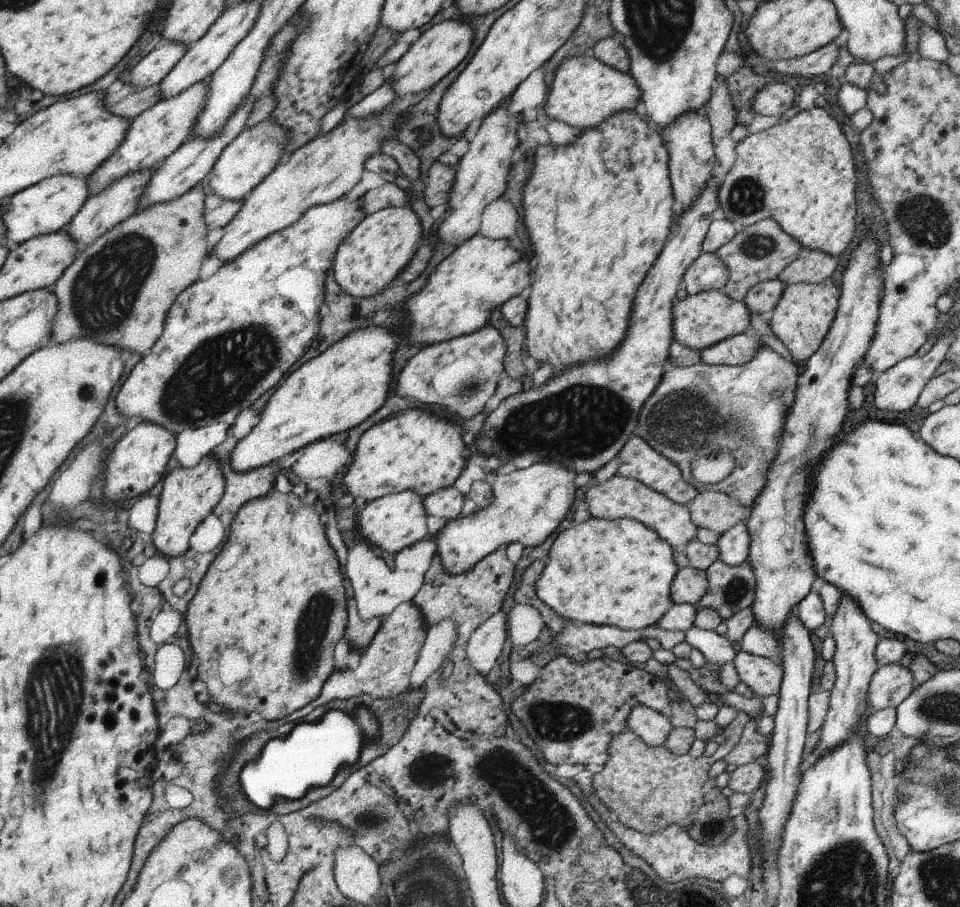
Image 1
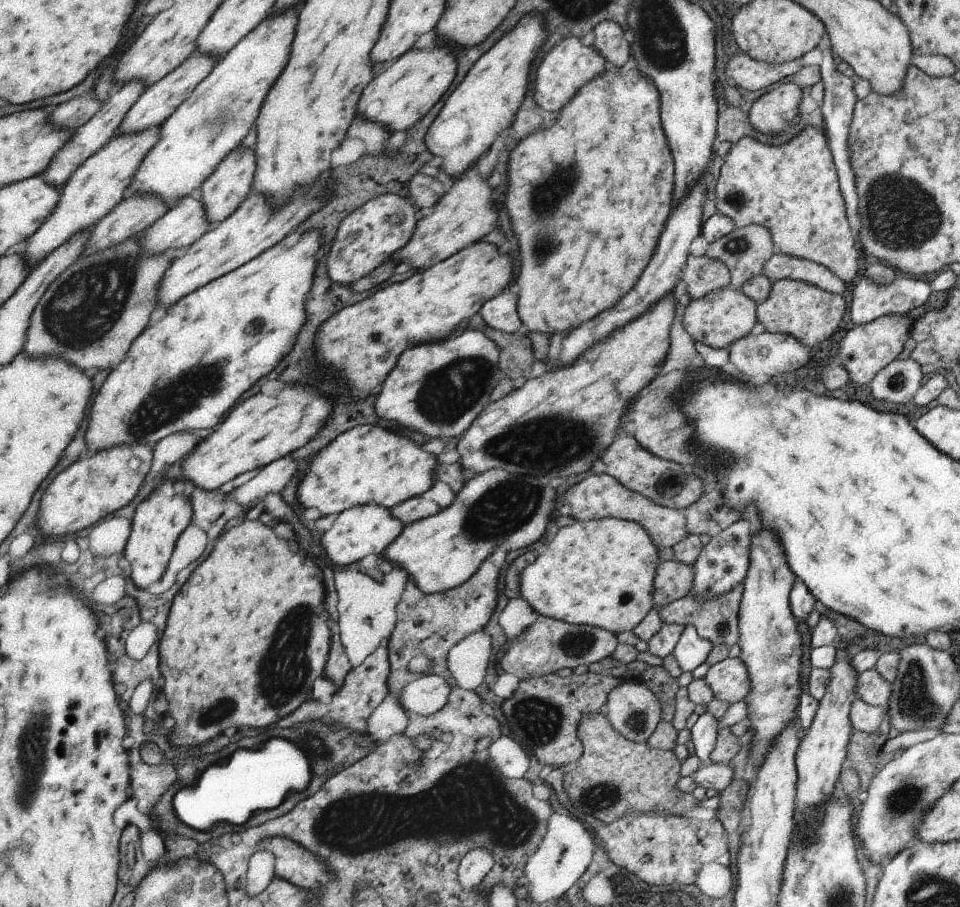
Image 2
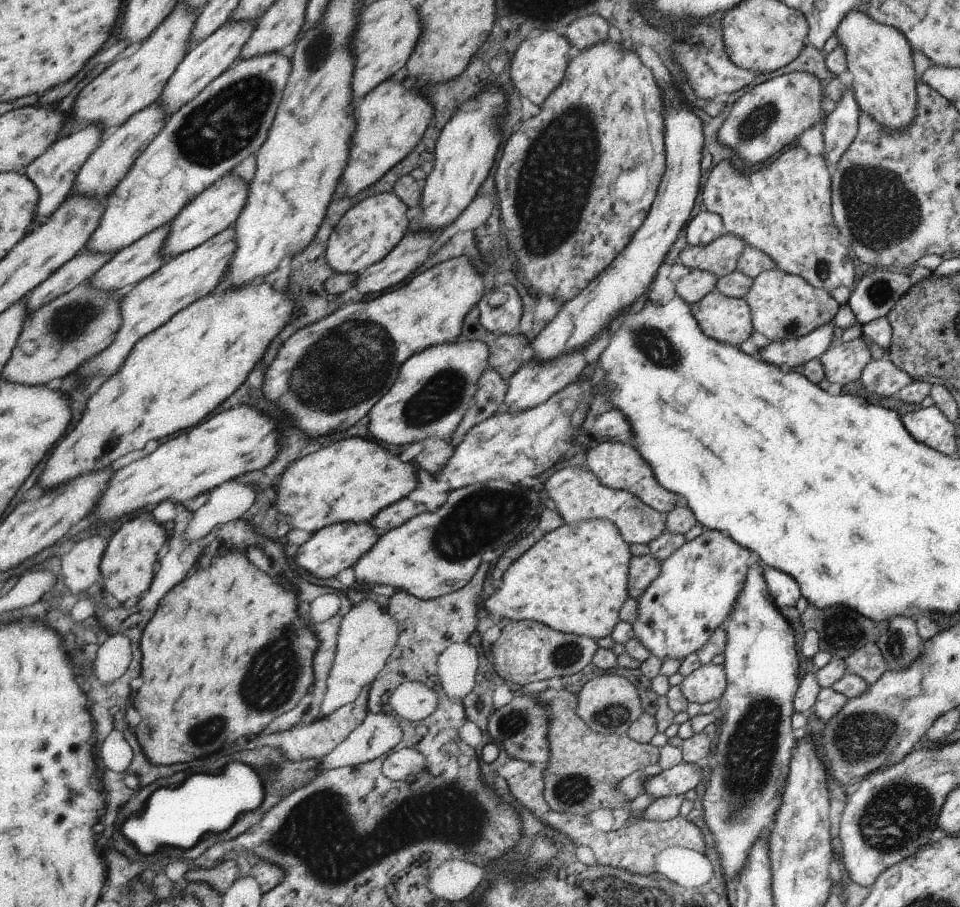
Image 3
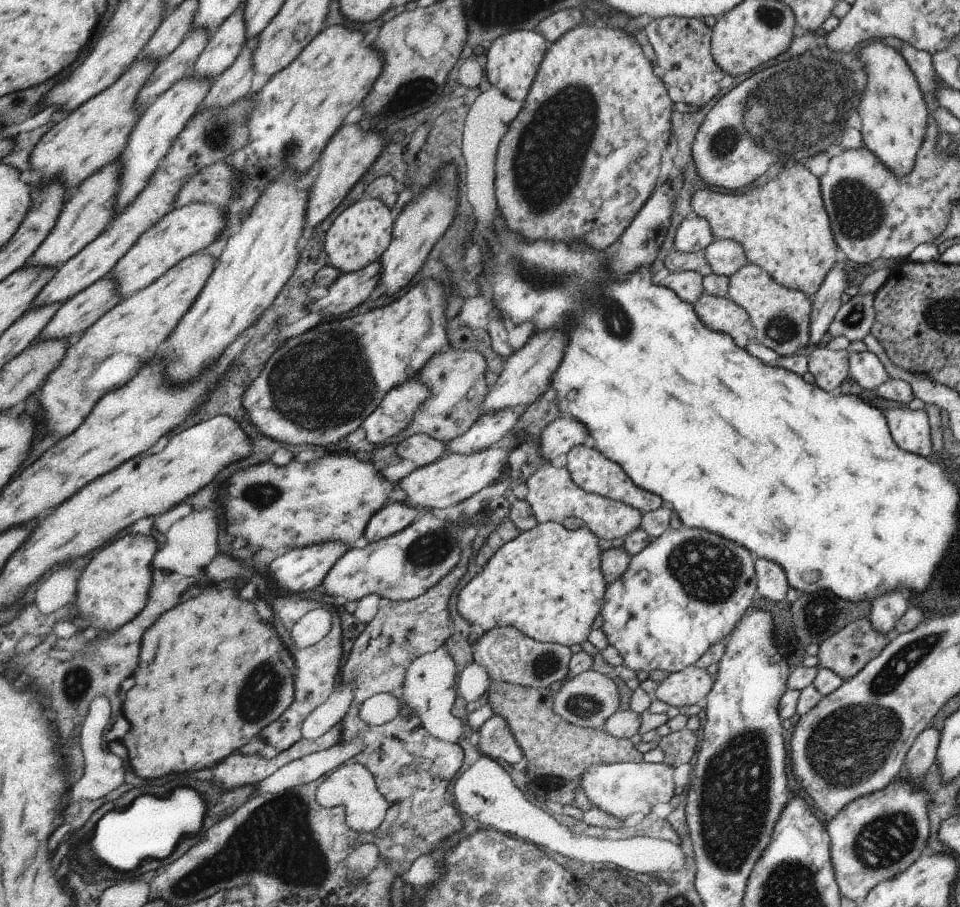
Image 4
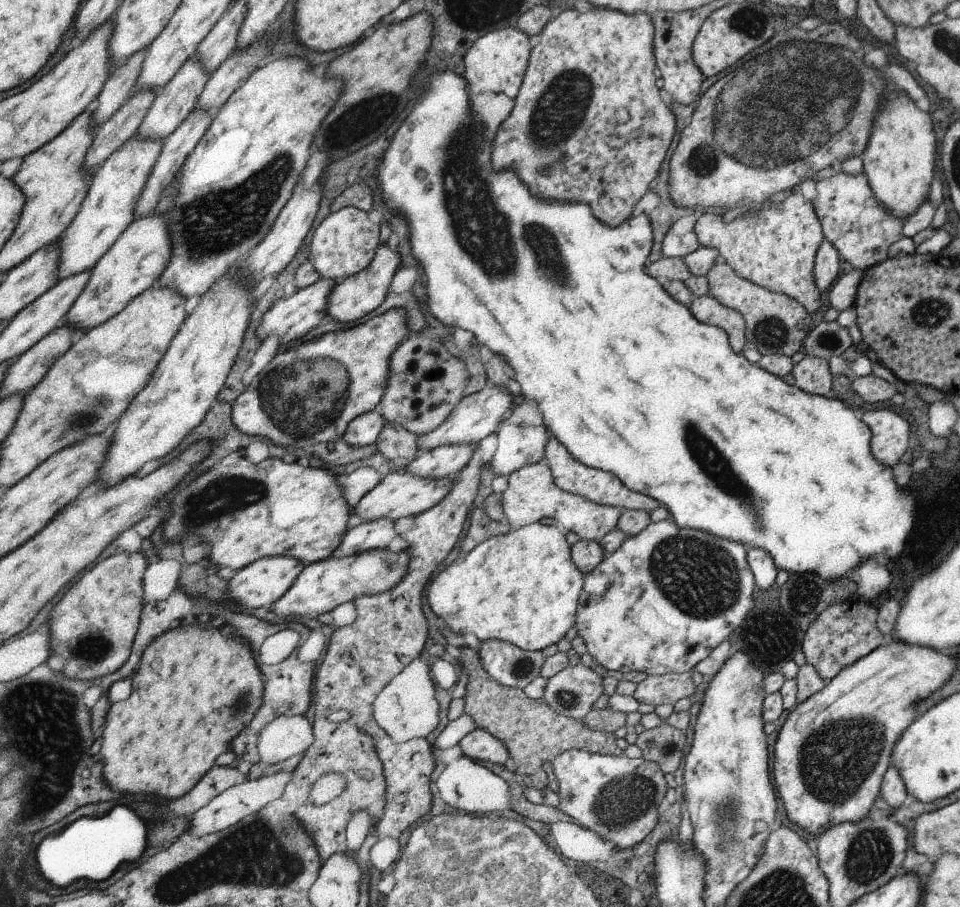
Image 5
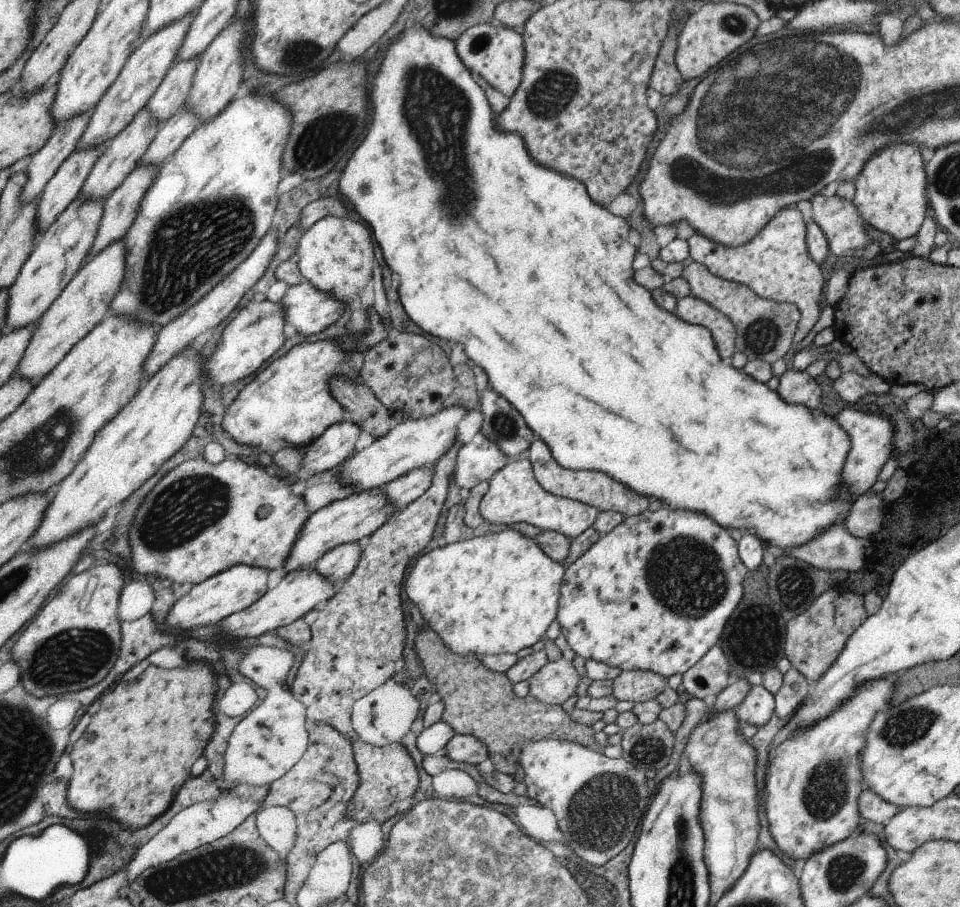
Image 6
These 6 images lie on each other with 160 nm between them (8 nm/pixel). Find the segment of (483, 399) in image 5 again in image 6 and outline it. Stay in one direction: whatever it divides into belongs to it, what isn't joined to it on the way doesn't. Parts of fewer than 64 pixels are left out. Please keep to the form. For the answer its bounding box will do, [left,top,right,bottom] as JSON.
[339,405,469,493]

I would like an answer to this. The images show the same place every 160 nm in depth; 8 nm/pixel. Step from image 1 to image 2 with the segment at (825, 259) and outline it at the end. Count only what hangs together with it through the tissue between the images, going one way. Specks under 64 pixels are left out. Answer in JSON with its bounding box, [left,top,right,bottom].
[763,252,846,294]

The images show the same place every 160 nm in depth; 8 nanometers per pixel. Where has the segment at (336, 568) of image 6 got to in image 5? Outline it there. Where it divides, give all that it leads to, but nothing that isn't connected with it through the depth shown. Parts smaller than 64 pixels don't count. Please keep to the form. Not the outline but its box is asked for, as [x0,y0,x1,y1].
[334,517,398,557]

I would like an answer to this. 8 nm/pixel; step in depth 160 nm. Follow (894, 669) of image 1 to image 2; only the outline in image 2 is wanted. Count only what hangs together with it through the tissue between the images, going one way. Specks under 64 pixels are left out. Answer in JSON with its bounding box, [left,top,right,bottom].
[857,669,891,707]

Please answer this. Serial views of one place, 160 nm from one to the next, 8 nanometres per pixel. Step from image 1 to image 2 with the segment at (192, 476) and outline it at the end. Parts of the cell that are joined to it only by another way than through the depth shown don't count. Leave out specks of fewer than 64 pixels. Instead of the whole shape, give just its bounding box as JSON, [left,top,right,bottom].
[125,478,193,589]

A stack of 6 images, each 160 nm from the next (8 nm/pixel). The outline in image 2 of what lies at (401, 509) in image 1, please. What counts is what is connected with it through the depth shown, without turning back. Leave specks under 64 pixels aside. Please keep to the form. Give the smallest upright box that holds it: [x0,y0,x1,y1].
[322,504,405,568]

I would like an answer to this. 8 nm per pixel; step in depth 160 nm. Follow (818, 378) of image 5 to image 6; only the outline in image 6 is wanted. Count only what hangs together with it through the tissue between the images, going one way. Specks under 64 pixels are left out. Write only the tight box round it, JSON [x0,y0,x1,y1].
[778,367,822,410]

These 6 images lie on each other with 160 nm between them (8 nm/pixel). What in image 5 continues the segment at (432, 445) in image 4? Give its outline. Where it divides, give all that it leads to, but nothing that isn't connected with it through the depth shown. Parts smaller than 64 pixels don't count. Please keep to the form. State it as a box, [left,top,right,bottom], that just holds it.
[374,423,419,460]

